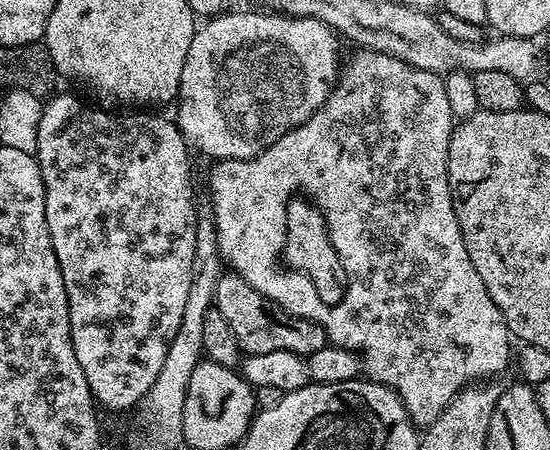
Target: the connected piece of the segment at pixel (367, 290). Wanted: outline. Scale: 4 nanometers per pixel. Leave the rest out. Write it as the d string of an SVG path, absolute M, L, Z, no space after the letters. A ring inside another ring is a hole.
M360 48L360 49L359 49L359 50L358 50L358 52L359 52L359 54L357 54L357 55L356 55L356 57L355 57L355 58L353 58L353 59L352 59L352 61L351 61L351 62L349 62L349 63L348 63L348 65L347 65L347 62L346 62L346 65L345 65L345 68L344 68L344 69L343 69L343 70L342 70L342 72L340 72L340 74L339 74L339 76L338 76L338 78L337 78L337 80L336 80L336 83L335 83L335 88L334 88L334 89L332 89L332 91L331 91L331 94L329 94L329 96L327 96L327 98L326 98L326 99L325 99L325 103L324 103L324 104L323 104L323 105L322 105L322 106L321 106L321 108L319 108L319 110L317 110L317 111L316 111L316 113L315 113L315 114L314 114L314 115L313 115L313 116L311 116L311 117L310 117L310 118L309 118L309 119L305 119L305 123L301 123L301 124L300 124L300 125L299 125L299 126L298 126L298 127L297 127L297 128L296 128L296 129L294 129L294 130L293 130L293 131L289 131L289 132L288 132L288 133L286 133L286 134L285 134L285 135L281 135L281 139L277 139L277 143L273 143L273 144L272 144L272 145L270 145L270 146L269 146L269 147L268 147L268 149L266 149L266 150L265 150L265 151L261 151L261 152L260 152L260 153L259 153L259 154L257 154L257 156L256 156L256 157L250 157L250 158L249 158L249 159L233 159L233 160L232 160L232 161L215 161L215 162L214 162L214 164L212 164L212 166L213 166L213 167L212 167L212 169L211 169L211 195L212 195L212 197L211 197L211 199L212 199L212 201L213 201L213 202L214 202L214 203L215 203L215 210L213 210L213 216L214 216L214 218L215 218L215 230L216 230L216 231L218 231L218 232L219 232L219 254L220 254L220 255L221 255L221 256L223 256L223 260L224 260L224 262L226 262L226 264L227 264L227 265L228 265L228 266L230 266L230 268L231 268L231 269L232 269L232 270L233 270L233 271L234 271L234 272L235 272L235 274L237 274L237 275L238 275L238 276L239 276L239 277L240 277L240 278L241 278L241 279L245 279L245 283L249 283L249 287L253 287L253 291L261 291L261 295L265 295L265 296L266 296L266 297L270 297L270 298L271 298L271 301L272 301L272 302L273 302L273 303L277 303L277 304L278 304L278 305L279 305L279 306L280 306L280 307L281 307L281 308L282 308L282 309L284 309L284 311L286 311L286 313L288 313L288 314L289 314L289 315L293 315L293 316L294 316L294 317L300 317L300 318L301 318L301 319L309 319L309 320L310 320L310 321L312 321L312 322L313 322L313 323L317 323L317 324L318 324L318 325L320 325L320 327L321 327L321 328L322 328L322 329L323 329L323 330L324 330L324 331L325 331L325 335L326 335L326 336L327 336L327 340L328 340L328 342L330 342L330 344L333 344L333 345L335 345L335 346L337 346L337 348L339 348L339 349L348 349L348 351L350 351L350 353L353 353L353 354L356 354L356 355L358 355L358 356L359 356L359 357L360 357L360 358L361 358L361 369L362 369L362 372L363 372L363 373L364 373L364 374L366 374L366 376L367 376L367 377L368 377L368 378L370 378L370 380L372 380L372 381L375 381L375 382L377 382L377 384L378 384L378 385L384 385L384 386L385 386L385 387L389 387L389 388L390 388L390 389L391 389L391 390L392 390L392 391L393 391L393 392L394 392L394 393L395 393L395 394L397 394L397 395L398 395L398 397L400 397L400 398L401 398L401 400L403 400L403 406L404 406L404 407L405 407L405 411L406 411L406 412L407 412L407 414L408 414L408 415L409 415L409 416L411 416L411 421L412 421L412 422L413 422L413 423L414 423L414 425L416 425L416 426L417 426L417 427L426 427L426 426L428 426L428 425L431 425L431 424L433 424L433 423L434 423L434 422L435 422L435 420L436 420L436 419L437 419L437 415L441 415L441 411L445 411L445 407L449 407L449 403L450 403L450 402L451 402L451 400L453 400L453 399L454 399L454 398L455 398L455 397L456 397L456 395L457 395L457 394L459 394L459 393L460 393L460 392L462 392L462 390L463 390L463 389L466 389L466 388L467 388L467 387L468 387L468 386L472 386L472 385L474 385L474 384L476 384L476 383L483 383L483 382L486 382L486 381L487 381L487 380L488 380L488 379L495 379L495 376L497 376L497 375L498 375L498 373L499 373L499 372L501 372L501 371L502 371L502 369L503 369L503 368L505 368L505 367L506 367L506 365L507 365L507 364L509 364L509 363L510 363L510 361L511 361L511 364L512 364L512 361L513 361L513 349L512 349L512 353L511 353L511 345L512 345L512 346L513 346L513 338L512 338L512 335L511 335L511 332L510 332L510 331L508 331L508 330L507 330L507 324L506 324L506 323L505 323L505 319L504 319L504 318L503 318L503 316L502 316L502 315L501 315L501 311L497 311L497 303L493 303L493 299L489 299L489 291L485 291L485 283L481 283L481 275L477 275L477 267L473 267L473 259L469 259L469 251L468 251L468 250L467 250L467 248L466 248L466 247L465 247L465 239L464 239L464 238L463 238L463 232L462 232L462 231L461 231L461 227L460 227L460 226L459 226L459 224L458 224L458 223L457 223L457 215L456 215L456 214L455 214L455 212L454 212L454 211L453 211L453 199L452 199L452 198L451 198L451 188L450 188L450 187L449 187L449 179L448 179L448 178L447 178L447 164L448 164L448 163L449 163L449 139L450 139L450 138L451 138L451 132L452 132L452 131L454 131L454 130L455 130L455 126L456 126L456 124L457 124L457 119L456 119L456 118L455 118L455 117L454 117L454 115L452 115L452 114L451 114L451 108L450 108L450 107L449 107L449 98L447 98L447 96L446 96L446 95L445 95L445 80L444 80L444 78L443 78L443 77L442 77L442 76L440 76L440 74L438 74L438 73L434 73L434 72L433 72L433 71L421 71L421 67L413 67L413 66L412 66L412 65L410 65L410 64L409 64L409 63L405 63L405 62L404 62L404 61L402 61L402 60L401 60L401 59L397 59L397 58L396 58L396 57L394 57L394 56L393 56L393 55L389 55L389 54L388 54L388 53L378 53L378 52L377 52L377 51L376 51L376 50L375 50L375 49L365 49L365 48ZM299 194L303 194L303 195L306 195L306 196L307 196L307 197L308 197L308 198L309 198L309 200L310 200L310 202L311 202L311 204L312 204L312 205L315 205L315 206L317 206L317 207L318 207L318 209L319 209L319 210L320 210L320 211L321 211L321 215L322 215L322 216L323 216L323 218L324 218L324 219L325 219L325 221L326 221L326 223L327 223L327 230L328 230L328 231L329 231L329 235L330 235L330 236L331 236L331 242L332 242L332 243L333 243L333 247L334 247L334 248L335 248L335 250L336 250L336 251L337 251L337 255L338 255L338 256L339 256L339 258L340 258L340 259L341 259L341 263L342 263L342 264L343 264L343 266L344 266L344 267L345 267L345 275L346 275L346 276L347 276L347 294L346 294L346 295L345 295L345 296L343 296L343 297L342 297L342 299L340 299L340 300L339 300L339 302L337 302L337 303L336 303L336 304L335 304L335 305L330 305L330 304L329 304L329 303L325 303L325 302L324 302L324 301L322 301L322 299L321 299L321 298L319 298L319 296L318 296L318 295L316 295L316 294L315 294L315 293L314 293L314 291L306 291L306 292L307 292L307 293L282 293L282 291L281 291L281 290L279 290L279 289L291 289L291 288L293 288L293 287L294 287L294 285L295 285L295 281L294 281L294 279L295 279L295 280L296 280L296 278L295 278L295 277L294 277L294 276L292 276L292 274L291 274L291 273L290 273L290 272L287 272L287 271L284 271L284 270L283 270L283 269L282 269L282 268L281 268L281 258L282 258L282 256L283 256L283 248L284 248L284 247L285 247L285 239L286 239L286 238L287 238L287 206L288 206L288 205L290 205L290 204L291 204L291 202L292 202L292 200L293 200L293 198L294 198L294 197L295 197L295 196L296 196L296 195L299 195Z

